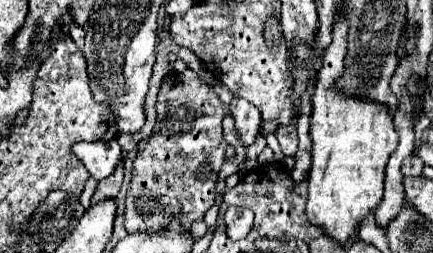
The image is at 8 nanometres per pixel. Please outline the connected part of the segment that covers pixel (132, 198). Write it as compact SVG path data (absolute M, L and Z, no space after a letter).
M187 69L185 73L171 71L163 79L155 111L157 123L153 133L137 145L133 161L131 187L125 199L127 233L157 231L173 217L189 231L215 205L217 175L227 149L221 121L229 115L229 107L195 71Z

